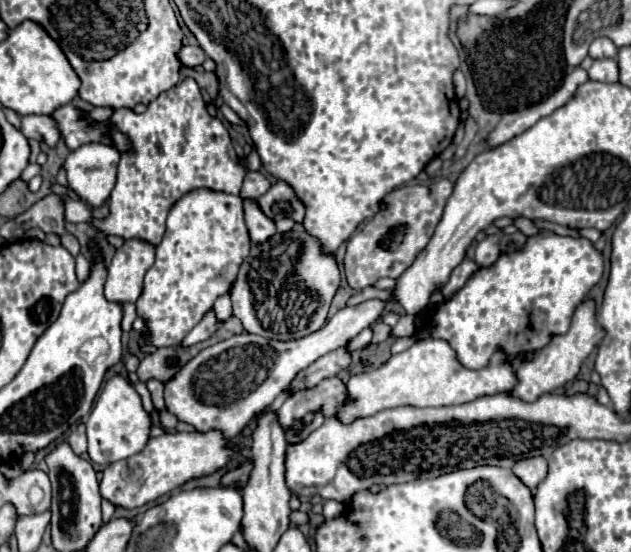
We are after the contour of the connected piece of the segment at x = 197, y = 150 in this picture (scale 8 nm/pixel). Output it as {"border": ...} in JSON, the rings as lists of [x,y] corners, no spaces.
{"border":[[[184,78],[178,86],[162,92],[156,100],[148,104],[144,114],[136,114],[130,108],[120,108],[110,118],[112,126],[124,132],[132,140],[132,148],[122,154],[118,164],[118,180],[110,194],[110,214],[106,218],[92,218],[92,224],[102,230],[106,236],[120,236],[124,240],[140,238],[150,244],[160,244],[164,236],[164,222],[168,210],[180,200],[184,194],[196,188],[210,188],[218,192],[238,194],[242,188],[242,180],[246,176],[246,168],[240,164],[228,130],[222,126],[218,118],[212,118],[206,112],[206,104],[200,96],[200,88],[192,78]]]}

